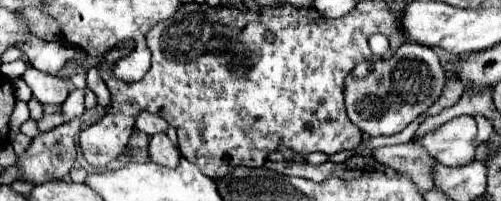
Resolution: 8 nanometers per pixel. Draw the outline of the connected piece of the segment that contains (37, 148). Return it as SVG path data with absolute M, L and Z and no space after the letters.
M71 120L37 136L33 144L17 158L25 180L43 184L49 180L65 178L77 156L75 140L79 132L81 120Z

